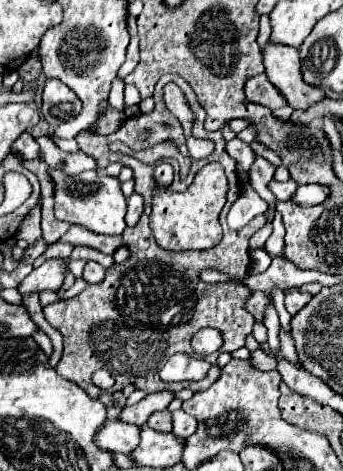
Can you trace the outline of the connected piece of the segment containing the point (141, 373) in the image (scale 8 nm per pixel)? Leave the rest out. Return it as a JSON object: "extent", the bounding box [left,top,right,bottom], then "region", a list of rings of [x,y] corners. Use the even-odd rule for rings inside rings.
{"extent":[43,74,267,397],"region":[[[165,74],[155,85],[153,99],[155,99],[155,109],[151,113],[125,119],[123,125],[119,127],[119,131],[112,135],[79,133],[75,137],[81,151],[97,161],[97,171],[103,171],[109,163],[121,163],[121,165],[131,167],[135,173],[135,191],[145,199],[145,211],[143,211],[139,223],[135,227],[127,227],[121,235],[123,243],[129,249],[129,259],[121,265],[111,265],[105,271],[105,279],[101,283],[89,285],[77,297],[67,299],[67,301],[57,301],[57,303],[43,307],[45,319],[63,335],[63,355],[61,355],[61,361],[55,367],[55,371],[61,377],[81,385],[91,397],[99,397],[101,393],[105,393],[91,381],[91,375],[97,369],[107,369],[115,379],[115,385],[111,389],[107,389],[107,393],[115,393],[115,391],[123,389],[127,383],[133,383],[137,389],[143,389],[145,393],[153,393],[153,391],[161,391],[161,389],[179,391],[181,387],[191,387],[193,391],[203,391],[211,383],[215,383],[221,375],[221,367],[217,365],[217,357],[221,355],[221,351],[237,351],[239,347],[243,347],[245,337],[251,333],[253,323],[255,323],[253,315],[249,315],[249,311],[245,311],[245,299],[249,299],[249,295],[253,295],[253,291],[243,285],[243,279],[249,275],[249,263],[251,263],[249,239],[253,237],[255,231],[259,231],[265,225],[267,219],[263,215],[259,215],[239,231],[231,231],[227,227],[225,217],[227,217],[229,207],[235,203],[235,199],[241,193],[241,183],[239,183],[239,177],[235,171],[235,161],[225,151],[225,139],[221,137],[221,131],[208,132],[204,128],[206,112],[198,103],[190,85],[179,75]],[[169,81],[173,81],[182,89],[195,114],[193,135],[200,139],[213,139],[215,141],[215,151],[207,159],[201,159],[201,161],[191,159],[191,173],[183,181],[175,179],[175,189],[189,187],[195,173],[211,161],[221,163],[225,169],[225,175],[229,179],[229,197],[227,197],[227,203],[221,211],[223,239],[211,249],[201,249],[201,251],[165,251],[165,249],[161,249],[157,245],[157,241],[153,239],[153,233],[149,227],[153,191],[157,185],[153,179],[155,167],[145,165],[145,163],[137,161],[135,157],[111,153],[107,149],[107,145],[111,141],[121,141],[131,149],[141,149],[141,147],[151,147],[151,145],[161,143],[161,141],[171,137],[177,143],[179,151],[183,155],[189,155],[187,147],[185,147],[183,127],[179,123],[179,119],[165,107],[165,101],[163,101],[163,87]],[[137,139],[145,139],[143,145],[139,145]],[[205,269],[217,269],[217,271],[229,275],[233,281],[205,283],[199,277],[201,271],[205,271]],[[201,327],[215,327],[223,333],[223,349],[219,349],[211,357],[203,357],[205,361],[211,363],[209,373],[201,381],[165,383],[159,377],[159,369],[165,365],[165,361],[173,353],[183,351],[187,355],[193,355],[189,339]]]}

